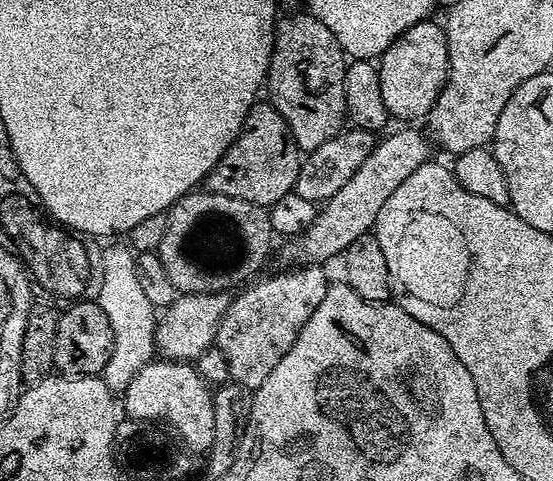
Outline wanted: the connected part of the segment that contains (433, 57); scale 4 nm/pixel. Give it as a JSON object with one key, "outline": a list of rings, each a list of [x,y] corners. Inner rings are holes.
{"outline":[[[430,18],[420,20],[415,26],[408,28],[399,38],[395,38],[395,42],[391,42],[389,49],[379,58],[379,86],[383,86],[383,102],[387,102],[387,110],[390,117],[401,120],[403,122],[413,122],[409,120],[417,120],[428,117],[429,112],[435,106],[435,102],[439,98],[439,94],[443,90],[443,86],[449,77],[449,51],[447,50],[447,38],[445,37],[445,29],[440,23],[435,22],[436,19]]]}

